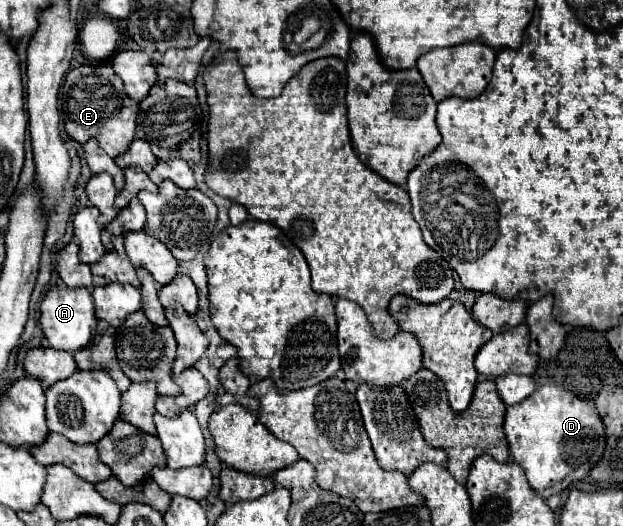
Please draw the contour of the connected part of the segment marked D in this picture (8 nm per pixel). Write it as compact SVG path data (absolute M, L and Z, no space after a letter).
M543 384L523 402L511 408L507 406L503 430L509 442L511 460L525 470L531 488L535 492L539 490L543 496L565 478L585 478L605 450L605 426L599 412L595 412L593 400L555 384Z

